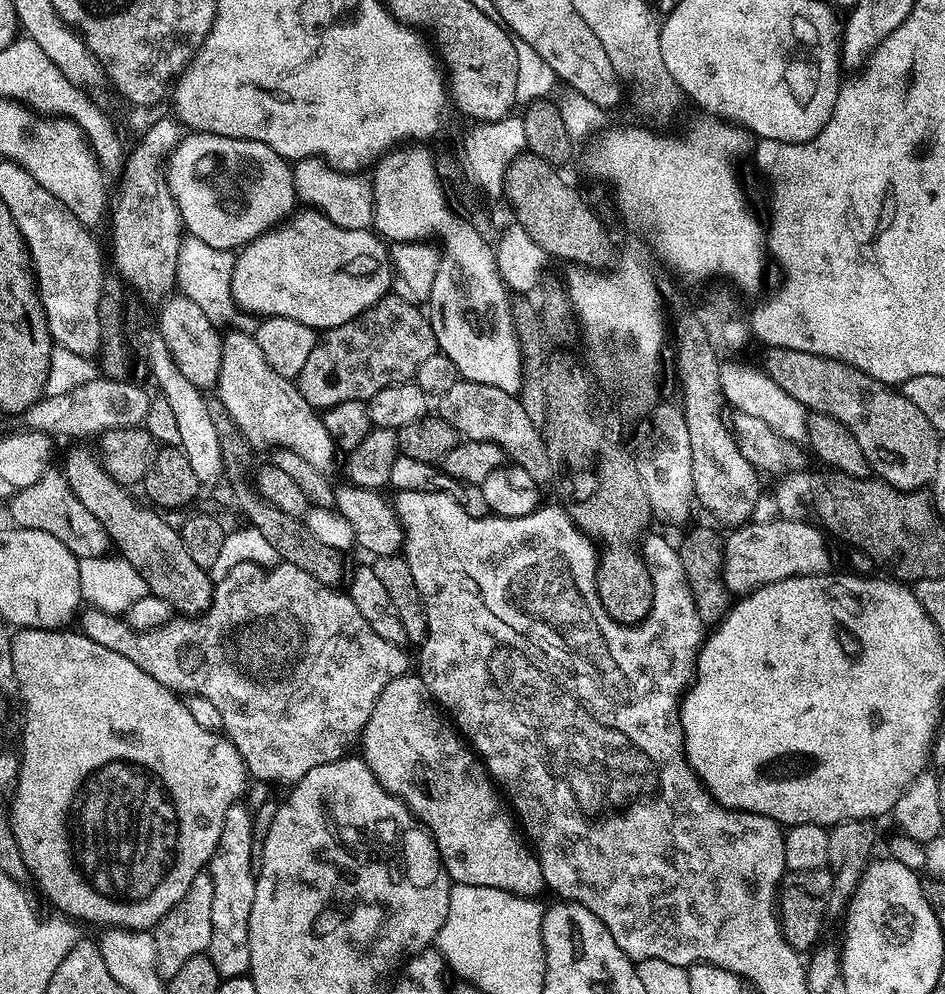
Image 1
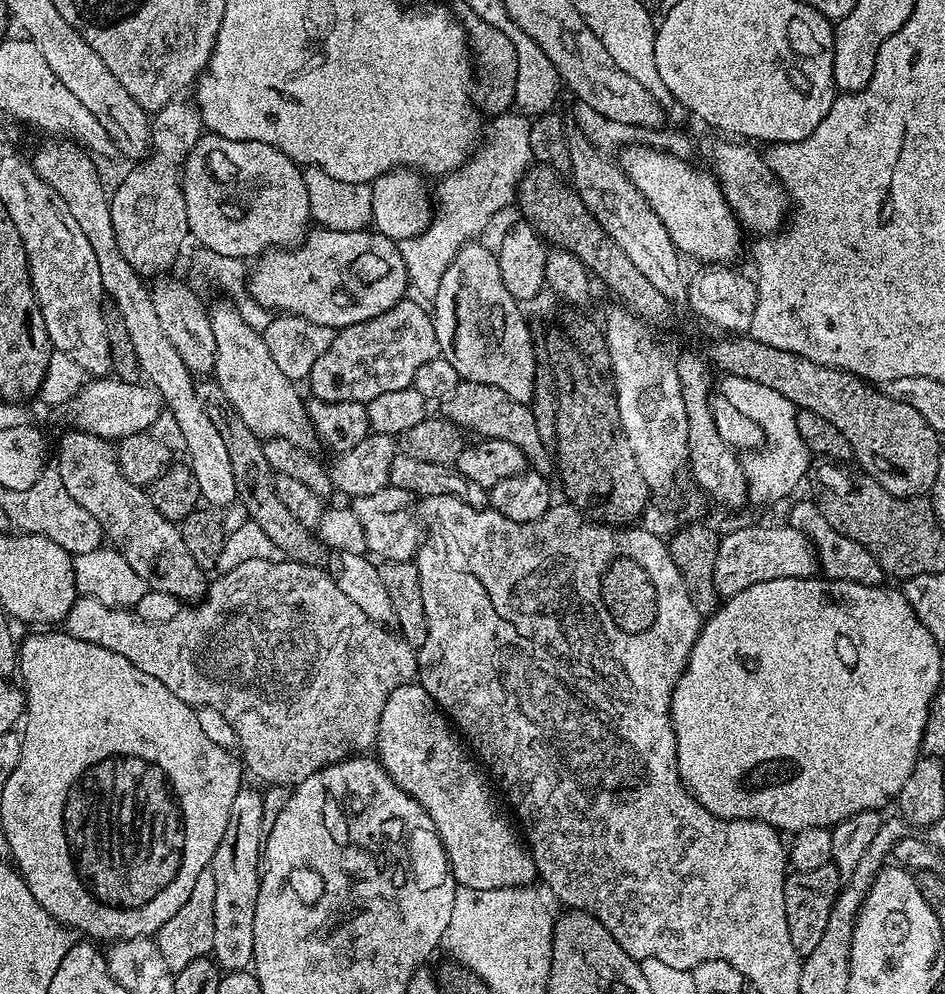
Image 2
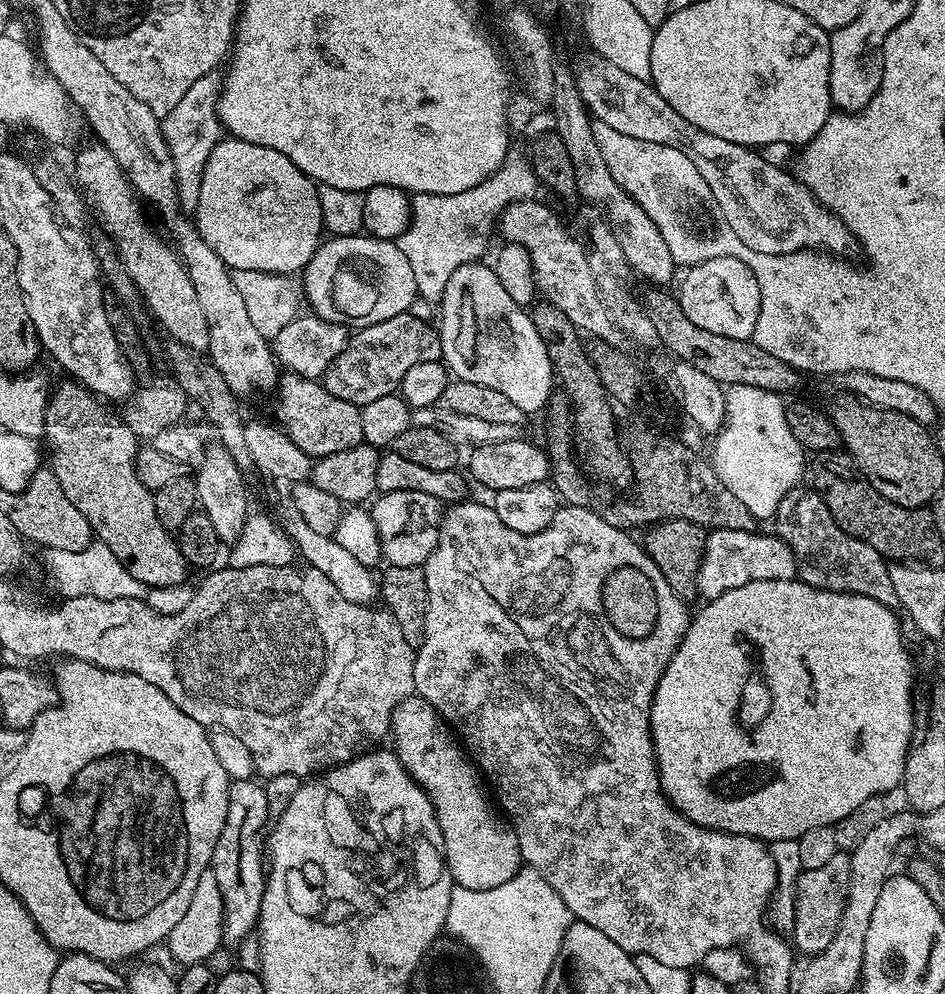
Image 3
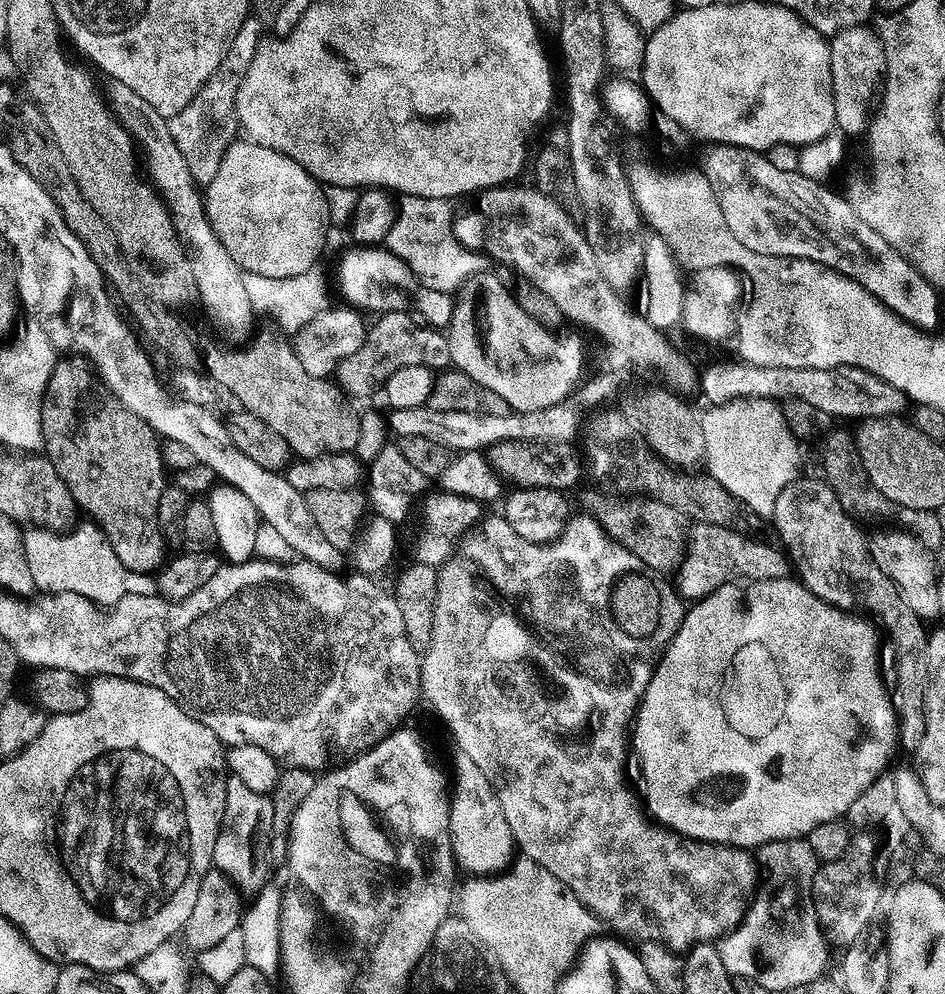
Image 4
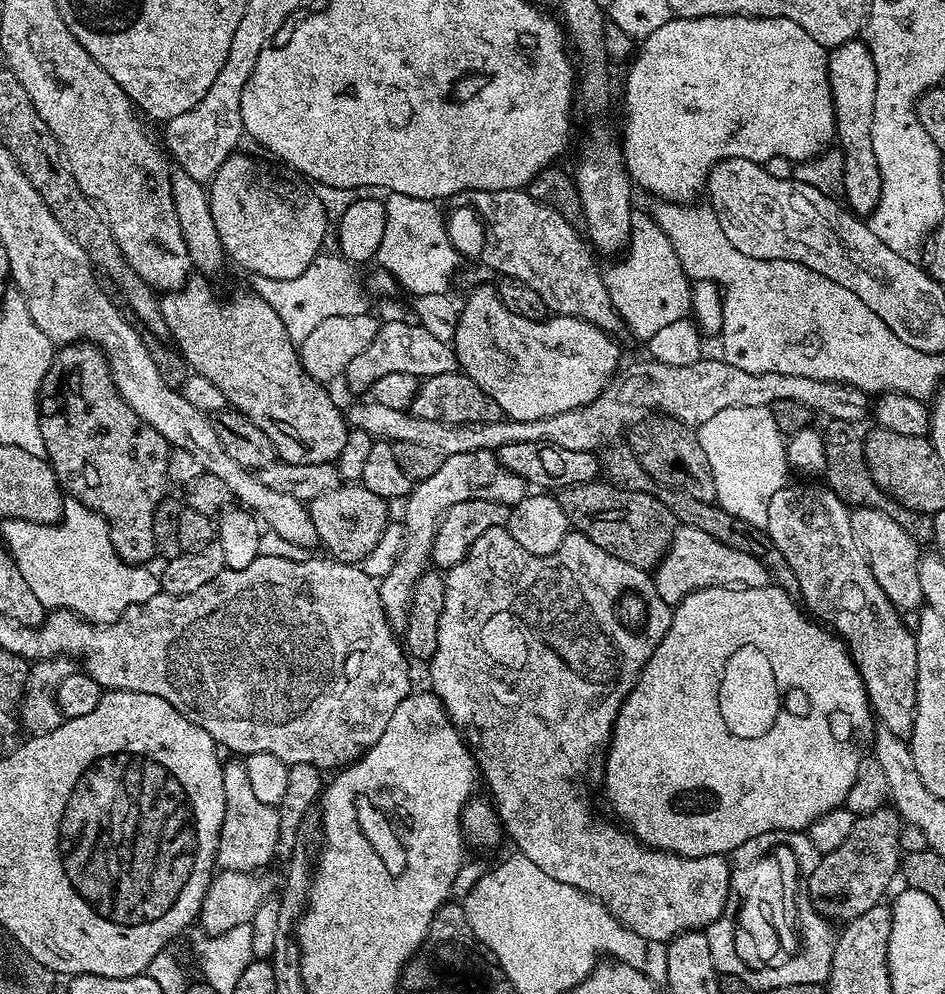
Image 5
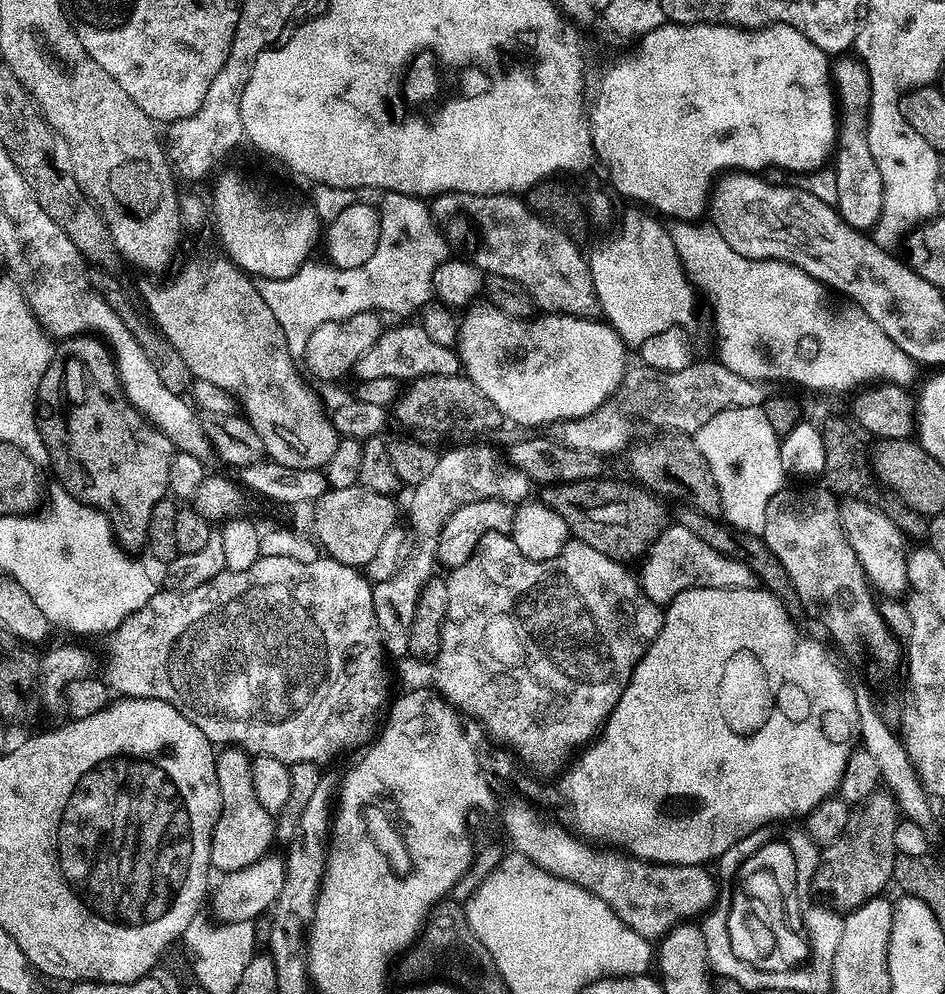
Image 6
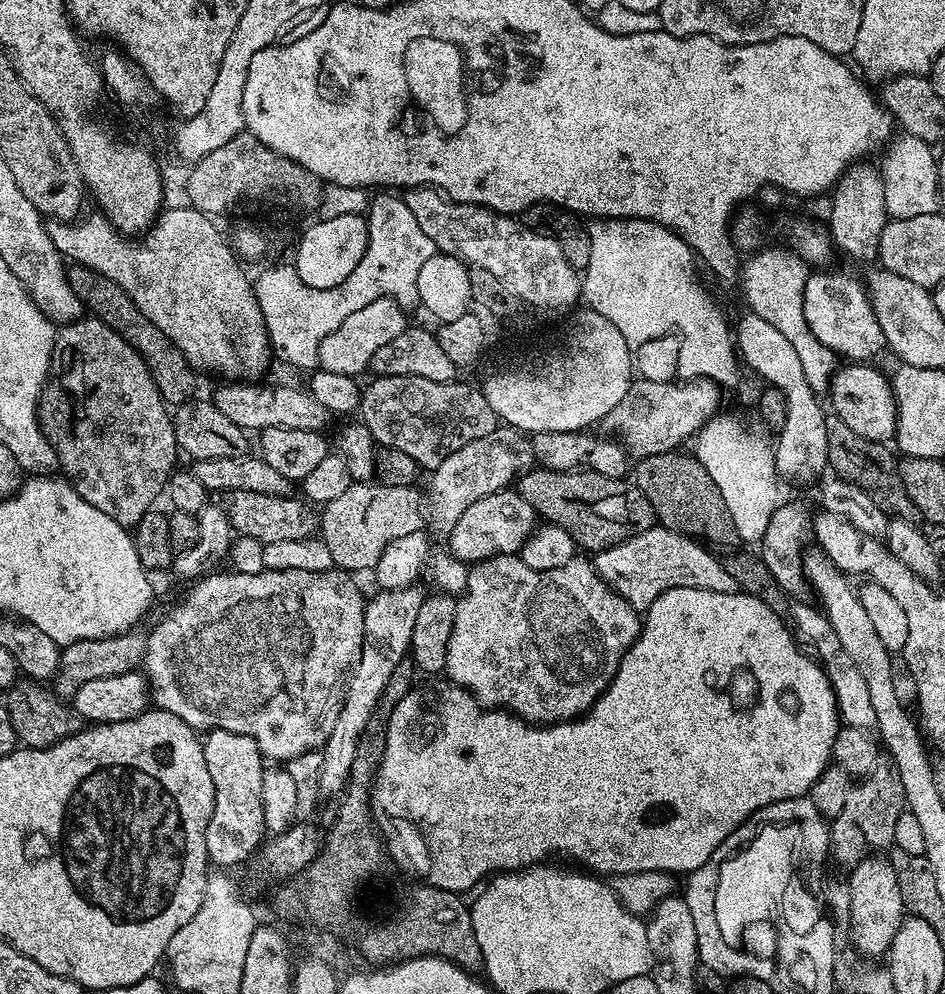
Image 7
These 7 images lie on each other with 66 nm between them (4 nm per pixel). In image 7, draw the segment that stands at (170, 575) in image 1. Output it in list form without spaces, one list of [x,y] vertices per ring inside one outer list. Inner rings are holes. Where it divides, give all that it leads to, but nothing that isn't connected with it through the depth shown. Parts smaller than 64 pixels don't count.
[[[81,318],[72,321],[70,324],[63,325],[56,333],[56,345],[52,351],[52,371],[48,377],[47,384],[40,391],[38,415],[40,417],[40,428],[44,431],[44,437],[46,437],[50,442],[50,446],[56,452],[56,457],[60,463],[59,471],[62,473],[63,479],[67,480],[73,490],[82,498],[86,498],[86,502],[90,502],[92,506],[98,506],[98,510],[102,510],[103,514],[110,514],[110,518],[114,518],[114,521],[129,530],[135,529],[137,522],[147,512],[153,511],[155,504],[152,503],[159,496],[161,499],[162,493],[165,491],[166,485],[174,472],[172,467],[175,466],[176,455],[178,455],[176,431],[172,425],[169,405],[160,396],[158,386],[154,382],[146,362],[138,354],[138,350],[134,350],[134,346],[130,346],[130,342],[126,342],[126,338],[122,334],[116,332],[110,326],[106,326],[106,322],[95,318]]]

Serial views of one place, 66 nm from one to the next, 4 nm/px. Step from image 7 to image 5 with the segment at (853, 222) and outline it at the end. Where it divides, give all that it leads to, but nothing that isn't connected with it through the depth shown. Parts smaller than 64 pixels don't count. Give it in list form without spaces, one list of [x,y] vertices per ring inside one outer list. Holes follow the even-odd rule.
[[[853,38],[831,49],[828,86],[832,90],[834,136],[844,153],[843,203],[856,216],[867,217],[880,200],[880,171],[872,149],[872,115],[876,93],[876,63],[863,39]]]

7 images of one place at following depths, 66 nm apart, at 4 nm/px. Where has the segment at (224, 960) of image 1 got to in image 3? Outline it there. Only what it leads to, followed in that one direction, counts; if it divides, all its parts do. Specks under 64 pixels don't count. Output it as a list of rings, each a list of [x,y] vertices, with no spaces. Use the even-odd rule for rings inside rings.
[[[255,779],[231,781],[226,822],[214,846],[210,865],[214,878],[218,878],[218,890],[222,890],[225,945],[240,944],[251,932],[253,935],[257,931],[266,883],[266,829],[269,824],[263,783]]]

